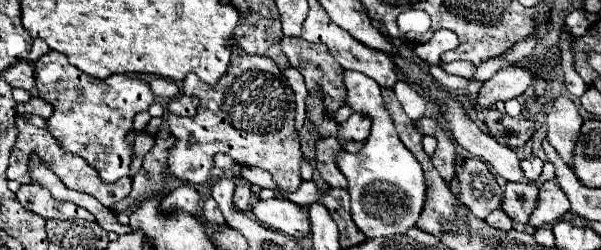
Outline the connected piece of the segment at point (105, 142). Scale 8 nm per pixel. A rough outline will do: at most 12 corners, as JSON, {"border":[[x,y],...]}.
{"border":[[60,52],[34,62],[52,136],[104,182],[128,176],[142,78],[92,78]]}

